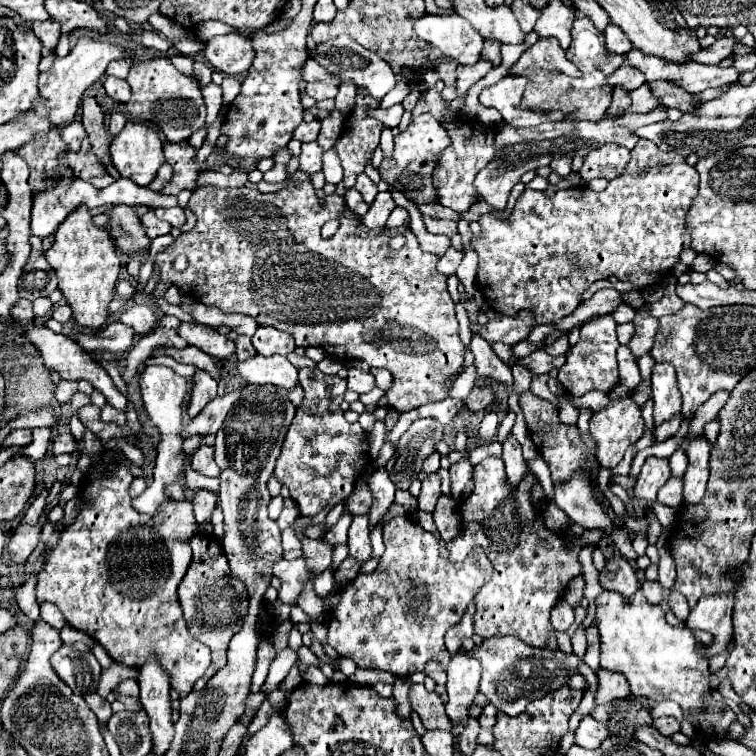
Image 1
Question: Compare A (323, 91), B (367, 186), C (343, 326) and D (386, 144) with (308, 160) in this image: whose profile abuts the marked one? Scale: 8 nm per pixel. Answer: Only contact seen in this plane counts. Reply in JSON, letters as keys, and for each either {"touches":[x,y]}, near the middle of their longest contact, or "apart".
{"A":"apart","B":"apart","C":{"touches":[305,172]},"D":"apart"}

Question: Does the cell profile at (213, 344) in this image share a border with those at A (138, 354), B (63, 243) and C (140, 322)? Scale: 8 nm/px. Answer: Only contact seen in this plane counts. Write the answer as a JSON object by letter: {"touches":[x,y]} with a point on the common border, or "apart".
{"A":{"touches":[181,336]},"B":"apart","C":"apart"}

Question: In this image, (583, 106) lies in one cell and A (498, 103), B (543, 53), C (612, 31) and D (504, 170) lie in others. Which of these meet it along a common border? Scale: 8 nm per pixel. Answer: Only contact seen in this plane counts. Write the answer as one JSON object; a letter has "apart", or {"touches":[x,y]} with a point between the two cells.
{"A":{"touches":[536,110]},"B":{"touches":[561,72]},"C":{"touches":[607,47]},"D":{"touches":[584,120]}}

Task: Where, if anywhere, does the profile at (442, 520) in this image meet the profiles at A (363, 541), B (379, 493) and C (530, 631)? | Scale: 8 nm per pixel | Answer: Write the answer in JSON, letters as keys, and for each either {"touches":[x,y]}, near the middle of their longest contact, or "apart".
{"A":"apart","B":"apart","C":{"touches":[460,521]}}

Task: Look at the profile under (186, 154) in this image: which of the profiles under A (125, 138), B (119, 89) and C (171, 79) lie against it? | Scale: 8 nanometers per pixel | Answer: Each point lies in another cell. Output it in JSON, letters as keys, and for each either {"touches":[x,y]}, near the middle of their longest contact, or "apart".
{"A":{"touches":[163,153]},"B":"apart","C":{"touches":[178,141]}}

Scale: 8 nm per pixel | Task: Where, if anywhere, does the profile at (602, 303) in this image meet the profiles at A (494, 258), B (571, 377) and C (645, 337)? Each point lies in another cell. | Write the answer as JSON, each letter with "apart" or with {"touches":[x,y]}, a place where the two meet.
{"A":{"touches":[567,314]},"B":{"touches":[600,316]},"C":"apart"}

